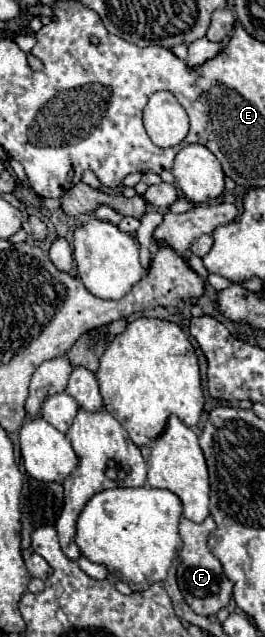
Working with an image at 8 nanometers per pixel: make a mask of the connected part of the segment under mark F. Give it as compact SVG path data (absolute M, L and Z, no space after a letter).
M208 516L204 522L196 524L188 518L180 520L180 536L182 536L182 550L180 550L180 562L178 562L178 586L188 602L188 606L202 616L212 616L220 608L228 606L232 598L232 582L226 578L220 560L208 550L208 536L214 532L216 524L212 516Z

